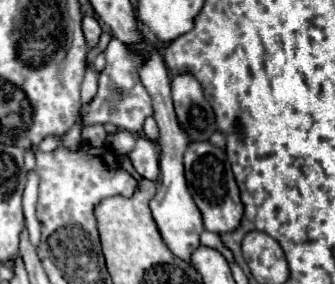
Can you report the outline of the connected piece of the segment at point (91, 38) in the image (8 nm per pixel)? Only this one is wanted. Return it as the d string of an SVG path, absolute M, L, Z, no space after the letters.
M84 16L82 28L84 28L84 36L86 36L86 42L88 42L88 48L94 48L98 44L98 40L100 40L100 34L102 34L100 24L96 22L96 18Z

